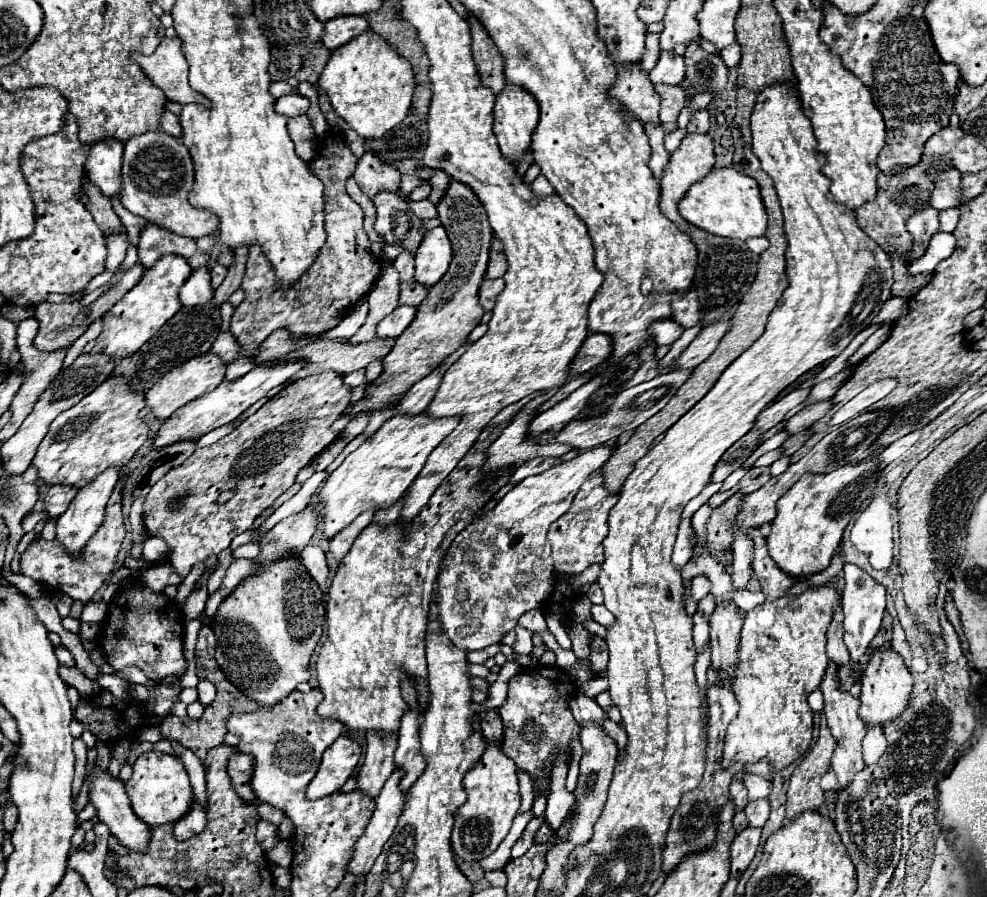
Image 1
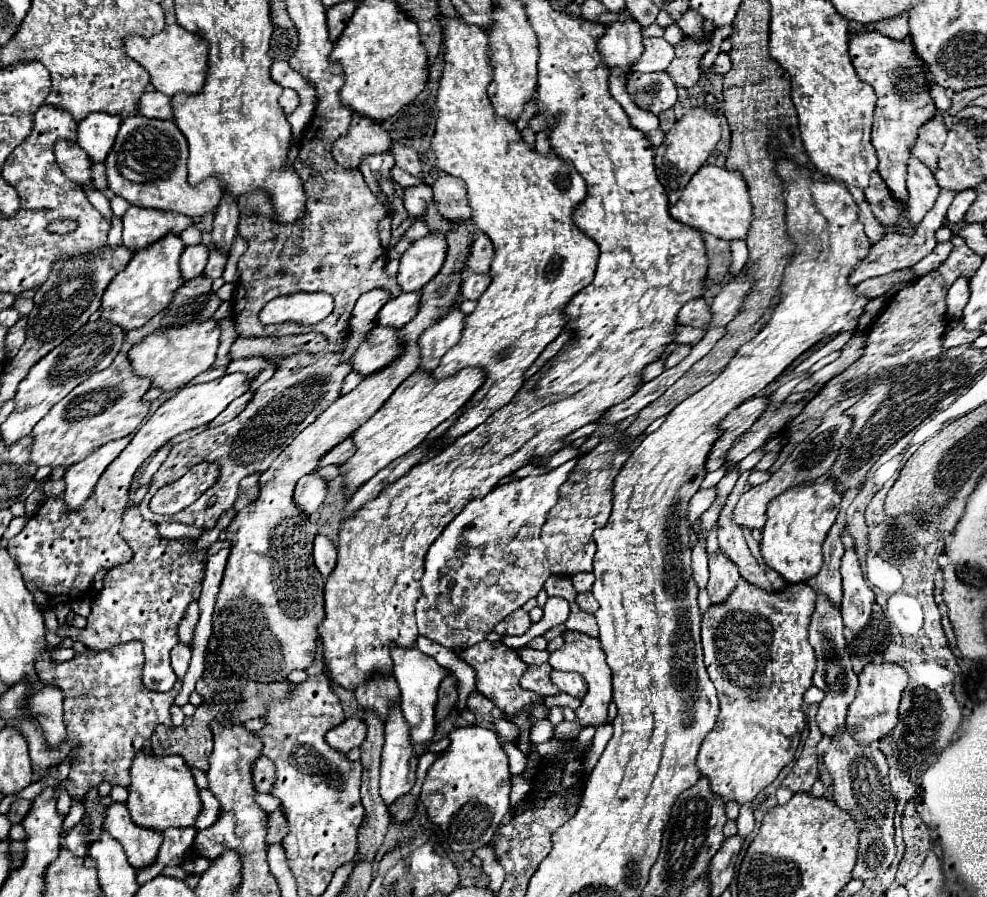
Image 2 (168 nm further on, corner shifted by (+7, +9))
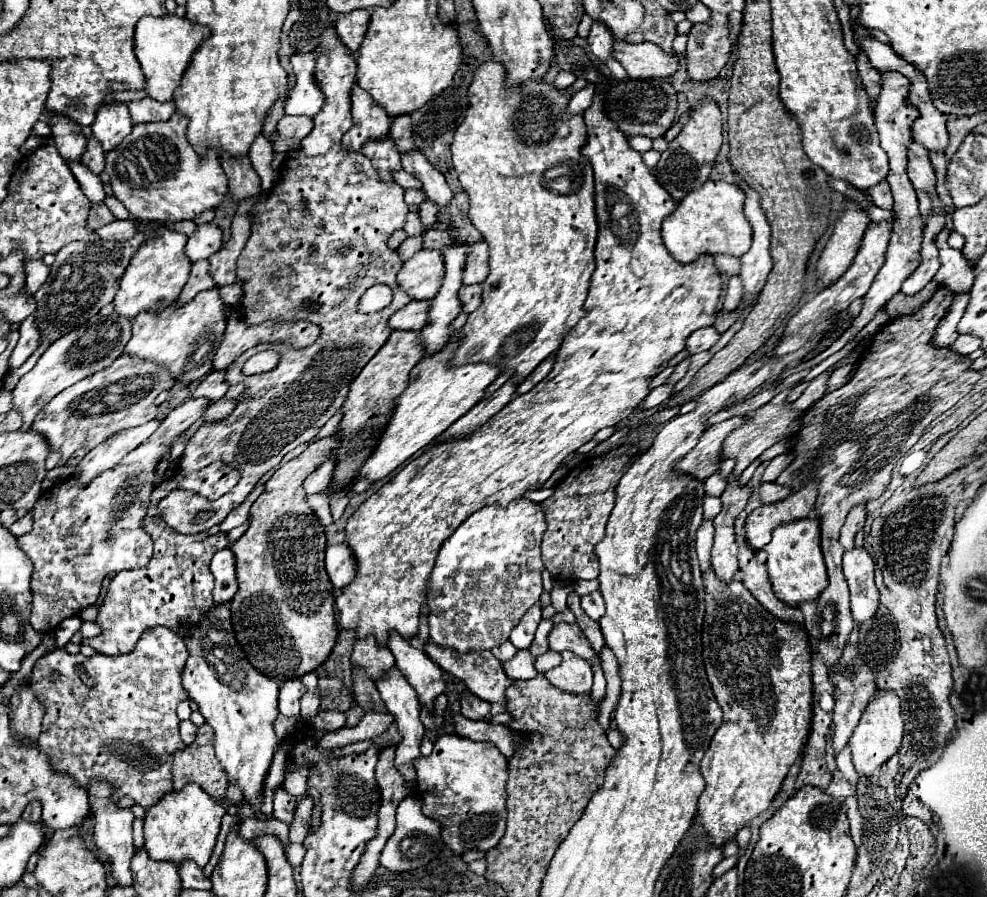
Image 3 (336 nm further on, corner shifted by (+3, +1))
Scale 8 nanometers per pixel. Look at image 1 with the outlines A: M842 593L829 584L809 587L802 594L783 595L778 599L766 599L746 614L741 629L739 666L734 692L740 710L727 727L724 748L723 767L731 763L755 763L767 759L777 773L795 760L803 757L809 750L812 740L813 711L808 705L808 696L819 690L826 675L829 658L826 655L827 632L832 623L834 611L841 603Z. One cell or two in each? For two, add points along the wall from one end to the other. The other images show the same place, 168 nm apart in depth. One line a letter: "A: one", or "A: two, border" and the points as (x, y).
A: one

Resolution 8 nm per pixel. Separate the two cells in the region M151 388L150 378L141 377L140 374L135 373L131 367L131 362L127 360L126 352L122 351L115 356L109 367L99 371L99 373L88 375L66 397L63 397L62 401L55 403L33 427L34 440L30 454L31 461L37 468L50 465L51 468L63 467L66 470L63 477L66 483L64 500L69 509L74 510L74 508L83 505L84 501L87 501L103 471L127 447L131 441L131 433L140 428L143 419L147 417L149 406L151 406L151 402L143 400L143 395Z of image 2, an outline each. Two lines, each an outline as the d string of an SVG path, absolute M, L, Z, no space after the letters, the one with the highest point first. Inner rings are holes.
M120 352L109 367L88 375L37 422L32 430L34 440L31 461L37 468L43 465L70 468L70 465L87 457L97 446L131 435L147 417L151 402L144 401L143 395L151 388L150 378L135 373L126 352Z
M126 435L126 437L97 446L97 449L92 450L87 457L65 469L64 500L69 509L74 510L87 501L103 471L119 456L130 441L131 435Z

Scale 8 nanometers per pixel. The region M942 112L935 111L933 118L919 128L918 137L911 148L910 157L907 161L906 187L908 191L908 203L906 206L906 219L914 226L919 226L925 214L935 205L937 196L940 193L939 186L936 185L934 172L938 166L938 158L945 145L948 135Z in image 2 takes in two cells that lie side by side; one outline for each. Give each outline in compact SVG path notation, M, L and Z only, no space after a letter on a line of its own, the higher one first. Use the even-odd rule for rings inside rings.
M936 110L933 118L919 128L918 137L910 152L910 155L918 157L932 172L938 166L938 158L948 135L941 115L942 112Z
M913 155L907 161L906 187L909 197L905 205L906 219L910 224L919 226L925 214L935 205L940 188L936 185L934 172Z

